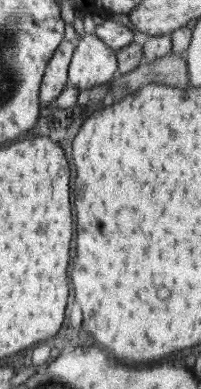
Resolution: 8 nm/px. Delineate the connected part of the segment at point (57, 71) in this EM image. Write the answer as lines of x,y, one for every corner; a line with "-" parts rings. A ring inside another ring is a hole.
63,39
55,54
50,58
40,84
41,104
49,104
56,100
69,84
68,69
75,48
75,44

